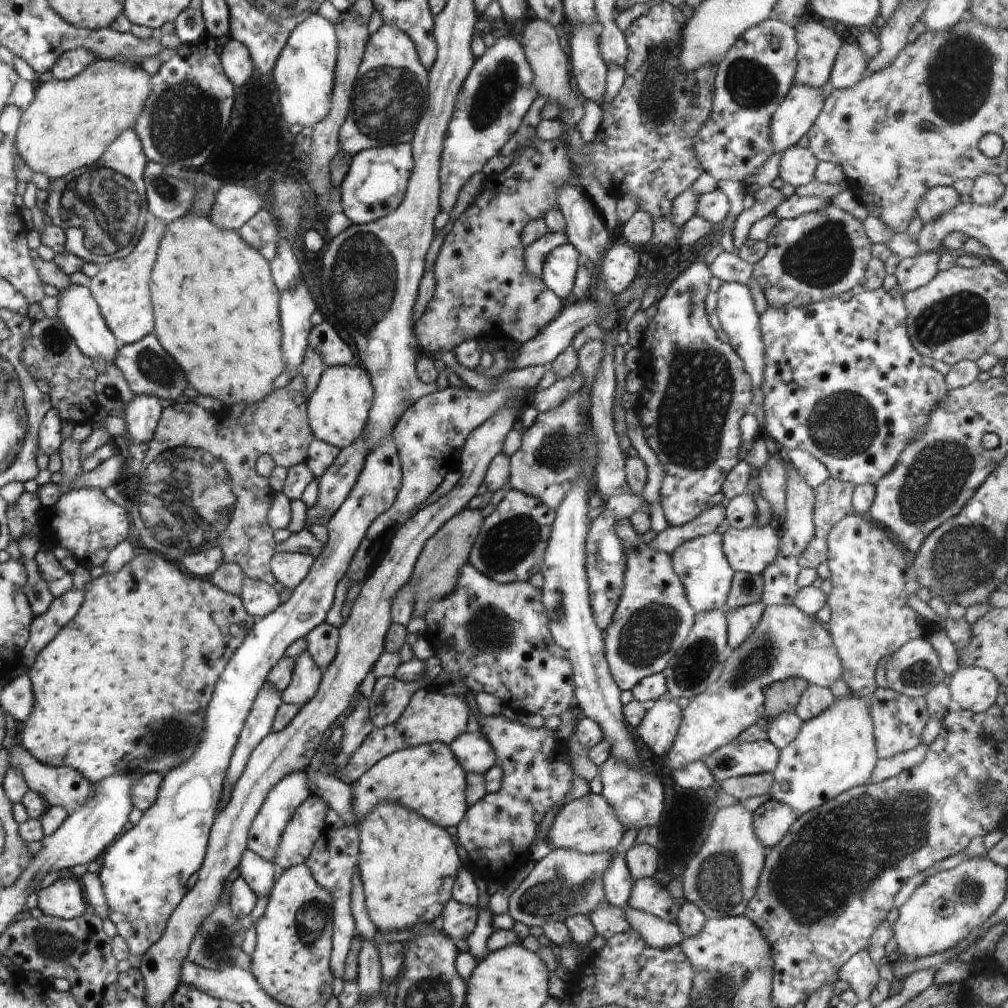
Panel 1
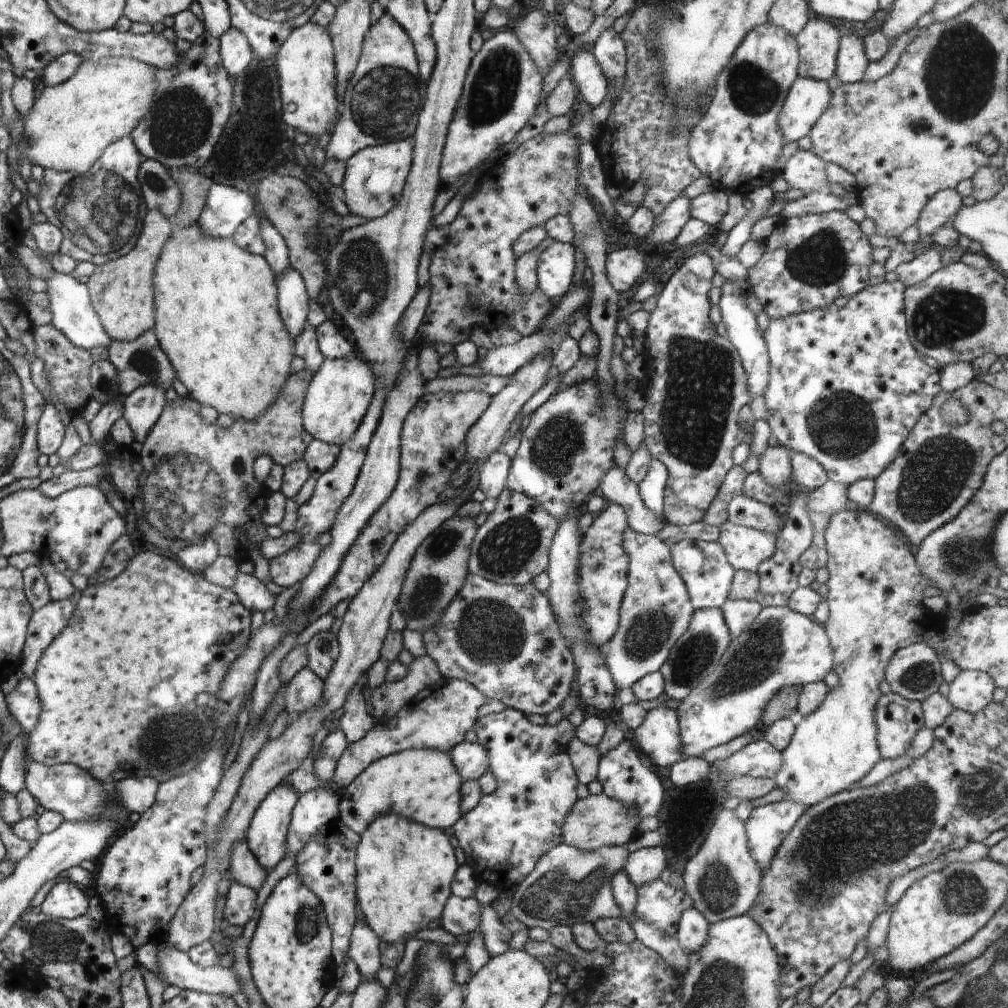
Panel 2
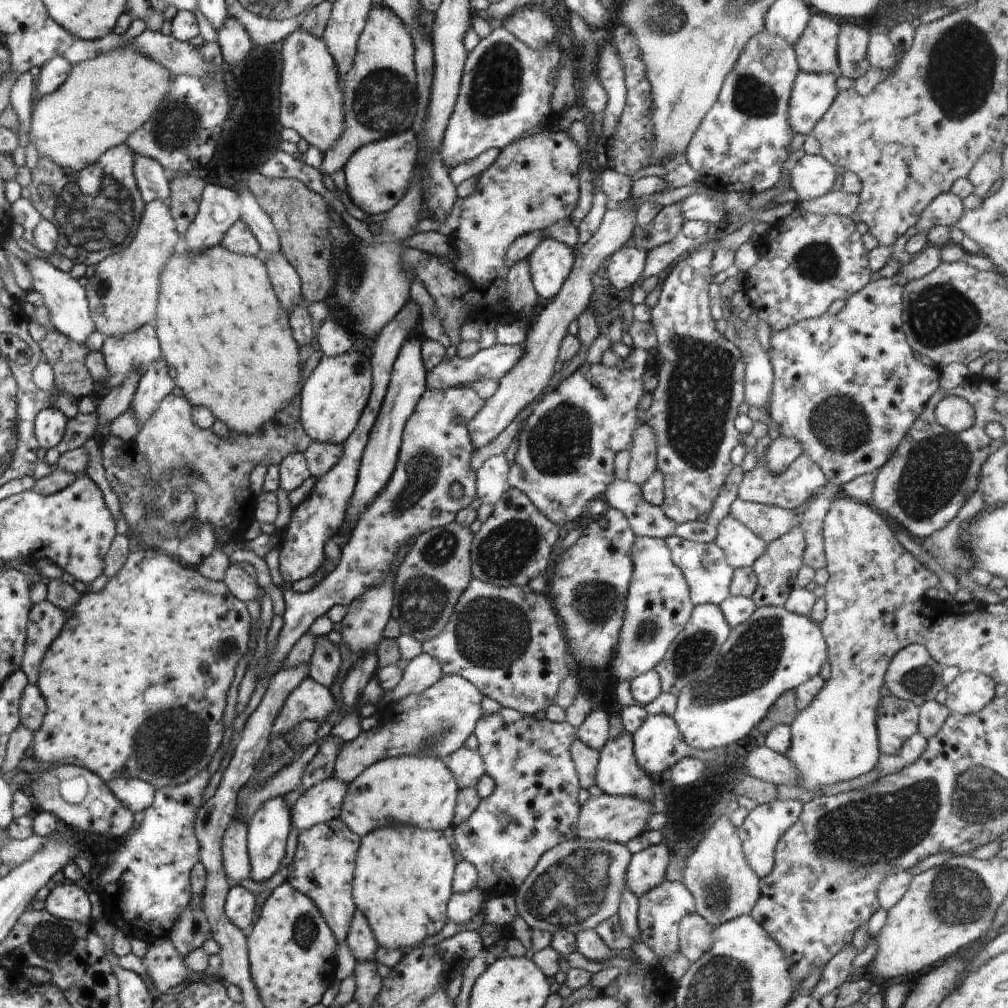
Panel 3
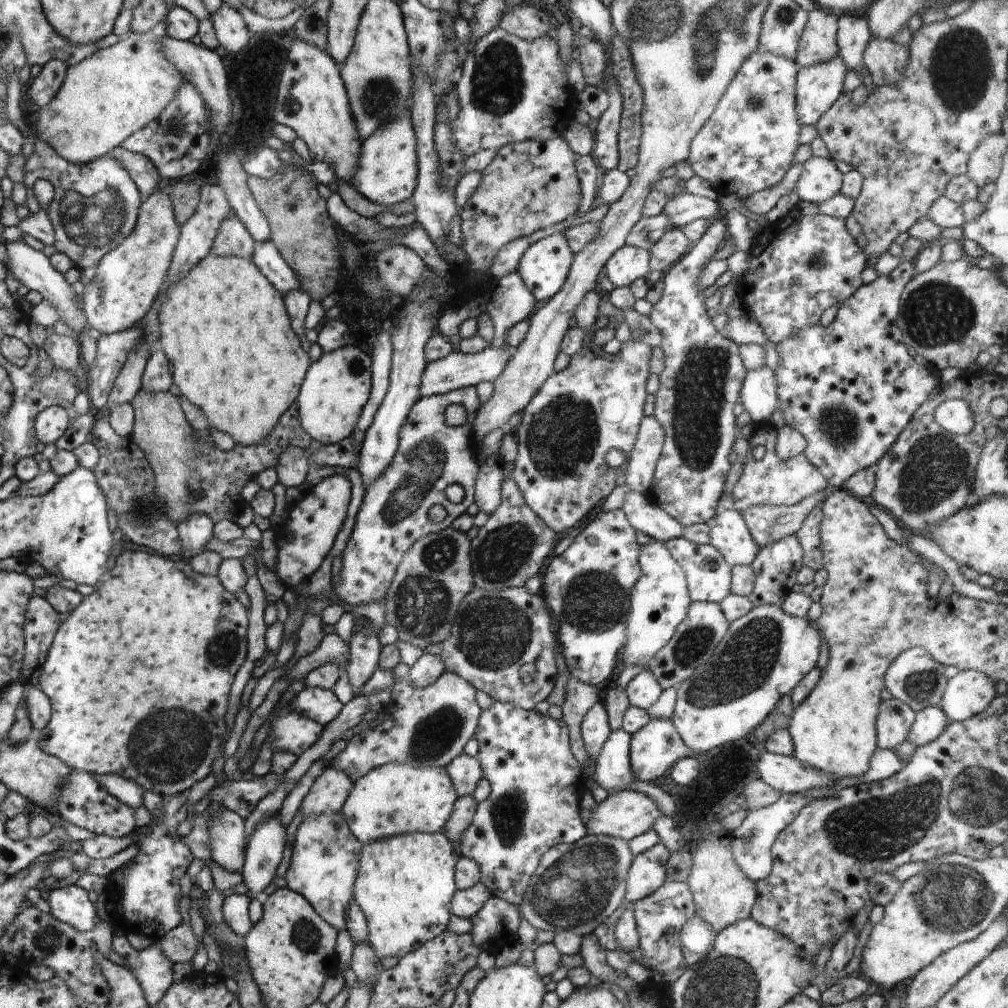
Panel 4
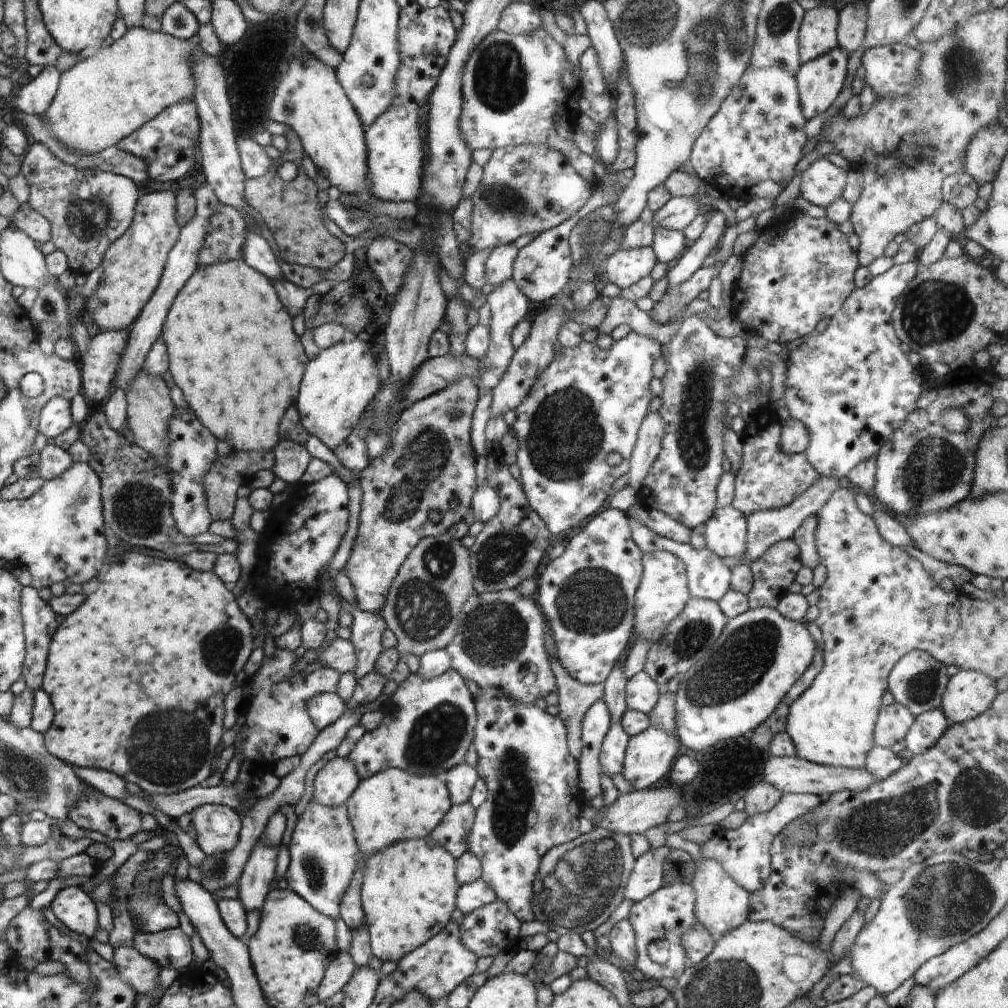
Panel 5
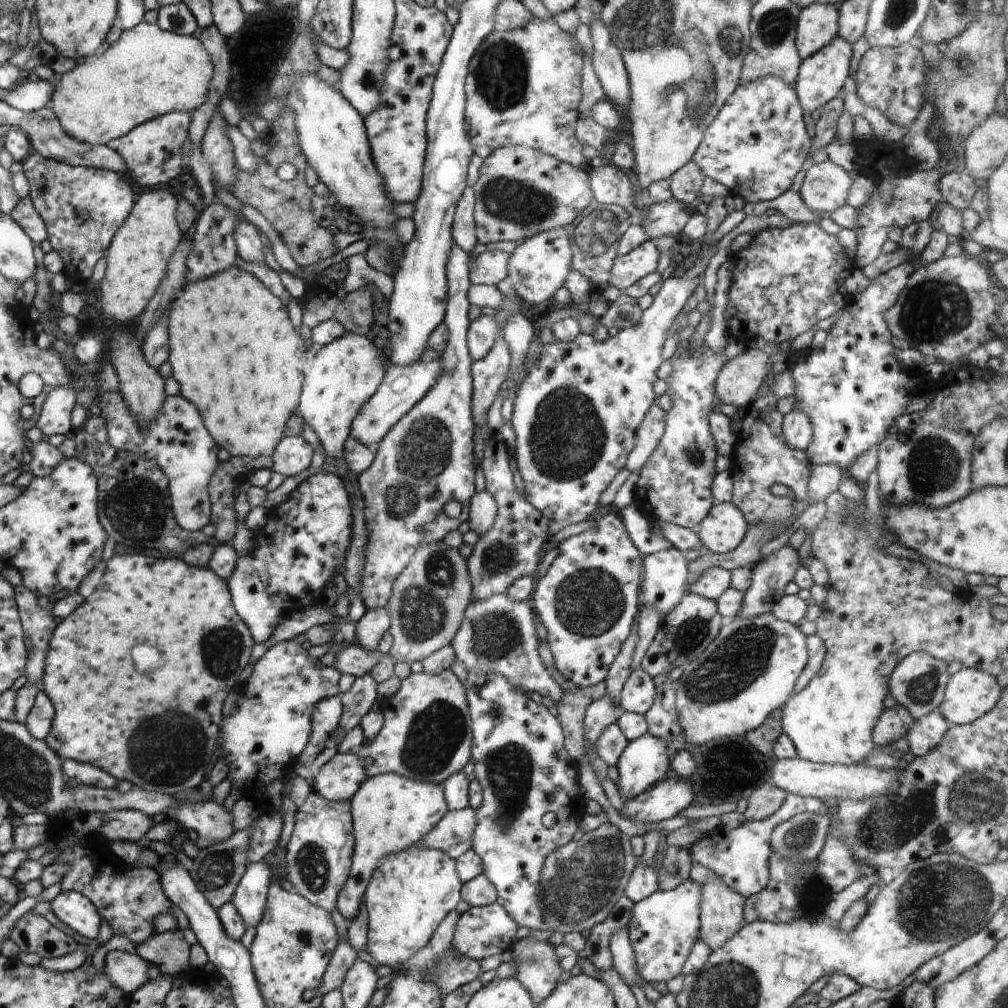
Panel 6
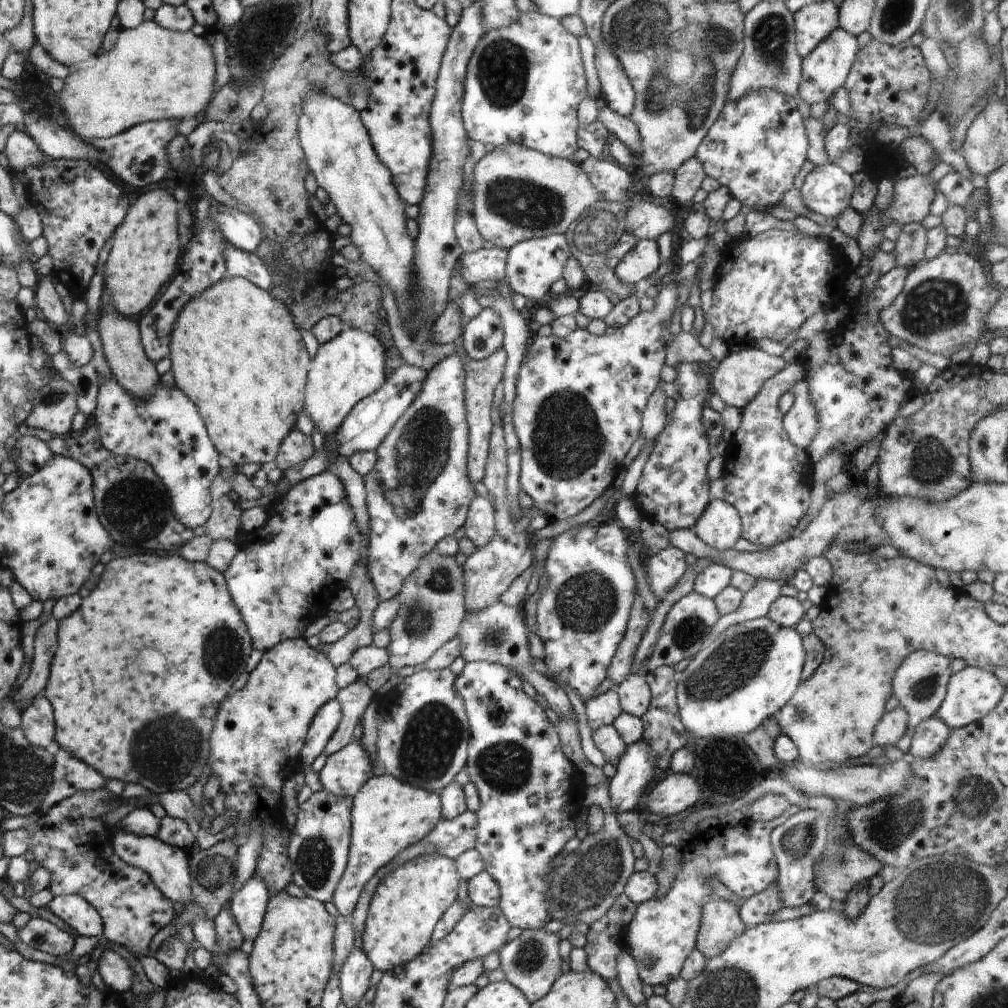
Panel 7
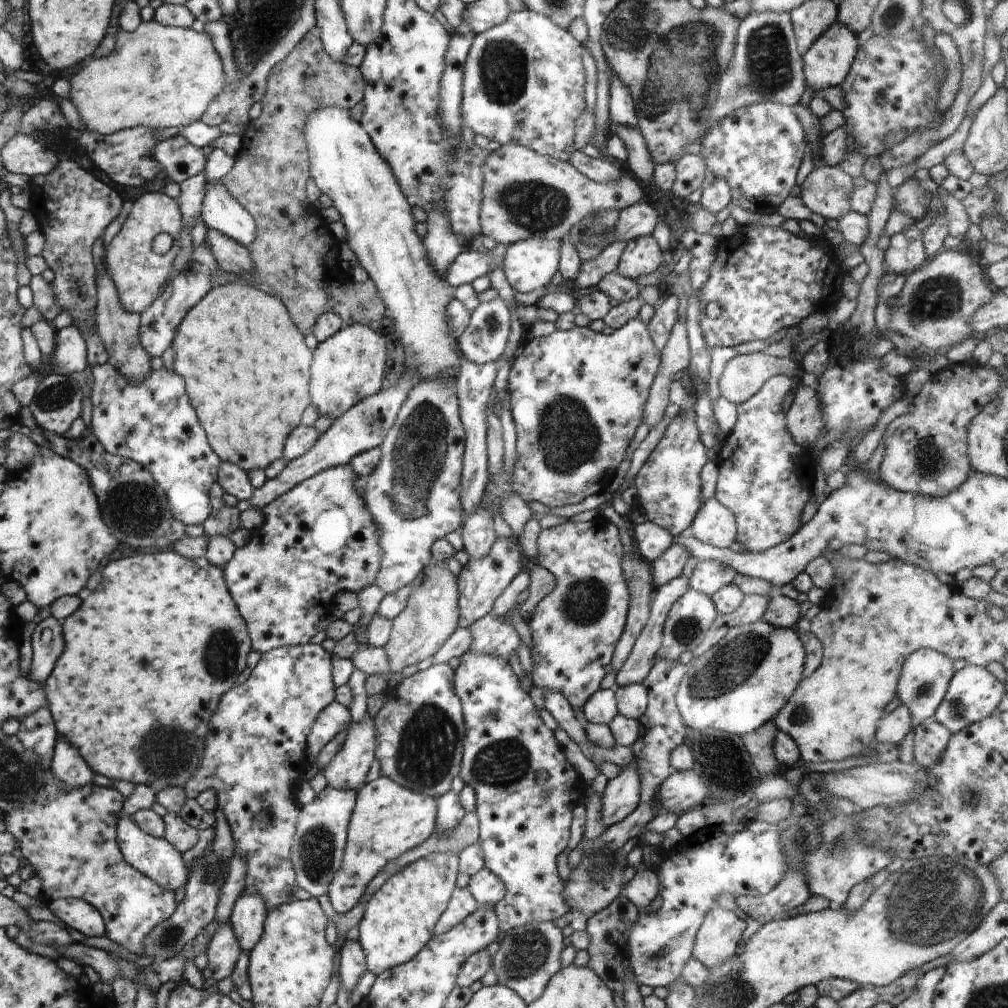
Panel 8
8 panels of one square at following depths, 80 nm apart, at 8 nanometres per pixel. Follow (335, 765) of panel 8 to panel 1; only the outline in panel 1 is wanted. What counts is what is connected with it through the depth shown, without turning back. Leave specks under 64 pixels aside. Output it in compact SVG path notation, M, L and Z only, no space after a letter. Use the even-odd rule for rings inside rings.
M312 793L302 801L302 804L294 811L293 817L286 825L281 836L281 843L277 850L277 855L272 862L275 864L275 870L286 870L287 868L302 864L310 854L310 849L314 846L316 839L325 829L324 819L326 811L330 808L327 802L318 795Z

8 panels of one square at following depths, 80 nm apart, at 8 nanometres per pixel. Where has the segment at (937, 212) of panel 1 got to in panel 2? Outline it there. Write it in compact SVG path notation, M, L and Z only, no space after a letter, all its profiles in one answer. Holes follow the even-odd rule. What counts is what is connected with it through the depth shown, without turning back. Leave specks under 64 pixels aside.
M942 189L939 190L930 200L926 203L926 206L922 209L920 213L919 219L917 220L916 226L920 231L919 240L915 243L909 244L908 246L914 252L914 254L918 254L922 252L922 250L914 250L914 246L918 244L920 241L926 241L927 238L933 234L935 230L938 230L941 226L946 224L951 224L951 221L955 217L955 214L960 210L963 204L963 197L961 197L956 189Z

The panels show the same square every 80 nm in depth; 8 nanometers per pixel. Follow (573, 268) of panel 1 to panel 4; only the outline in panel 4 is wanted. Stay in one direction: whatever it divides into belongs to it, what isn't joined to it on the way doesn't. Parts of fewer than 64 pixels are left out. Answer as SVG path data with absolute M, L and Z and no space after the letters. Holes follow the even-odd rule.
M558 231L531 244L520 258L515 271L536 300L550 300L564 286L573 258L574 254L570 250L564 231Z

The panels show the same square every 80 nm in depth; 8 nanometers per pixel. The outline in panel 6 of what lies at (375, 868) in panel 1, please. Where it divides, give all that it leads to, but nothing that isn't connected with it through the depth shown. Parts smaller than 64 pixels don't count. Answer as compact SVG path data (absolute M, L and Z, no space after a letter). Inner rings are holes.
M411 846L399 853L388 855L379 863L367 886L364 902L367 906L368 934L365 950L379 966L400 971L405 962L429 943L430 937L444 920L444 917L461 899L462 882L458 878L455 860L438 849Z

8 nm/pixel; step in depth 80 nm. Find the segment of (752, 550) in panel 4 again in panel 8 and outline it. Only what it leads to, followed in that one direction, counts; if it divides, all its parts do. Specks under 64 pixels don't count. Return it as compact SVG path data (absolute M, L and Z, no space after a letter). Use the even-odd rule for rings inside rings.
M715 498L701 504L690 527L696 540L723 549L730 547L737 533L734 513Z

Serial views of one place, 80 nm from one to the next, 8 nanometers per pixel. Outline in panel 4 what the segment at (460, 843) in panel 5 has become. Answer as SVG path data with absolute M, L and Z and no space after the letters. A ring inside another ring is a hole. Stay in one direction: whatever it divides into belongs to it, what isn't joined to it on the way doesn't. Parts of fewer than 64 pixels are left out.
M473 795L458 797L456 799L450 818L448 818L442 830L444 836L448 836L448 840L452 842L451 845L454 847L454 850L458 850L463 832L472 822L477 804Z

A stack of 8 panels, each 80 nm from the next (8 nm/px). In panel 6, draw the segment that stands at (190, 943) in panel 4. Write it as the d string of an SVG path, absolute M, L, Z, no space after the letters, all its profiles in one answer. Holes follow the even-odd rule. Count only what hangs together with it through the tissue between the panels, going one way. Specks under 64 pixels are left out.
M175 929L154 933L145 943L136 945L137 954L148 963L155 964L160 972L173 977L190 967L190 945L182 931Z

